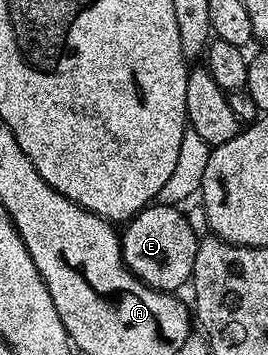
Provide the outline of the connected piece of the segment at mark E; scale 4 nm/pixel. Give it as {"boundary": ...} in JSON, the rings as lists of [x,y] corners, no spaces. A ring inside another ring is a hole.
{"boundary":[[[150,205],[128,220],[121,235],[121,256],[136,279],[142,279],[151,289],[180,292],[180,287],[193,278],[195,253],[199,235],[193,232],[189,219],[173,207]]]}

